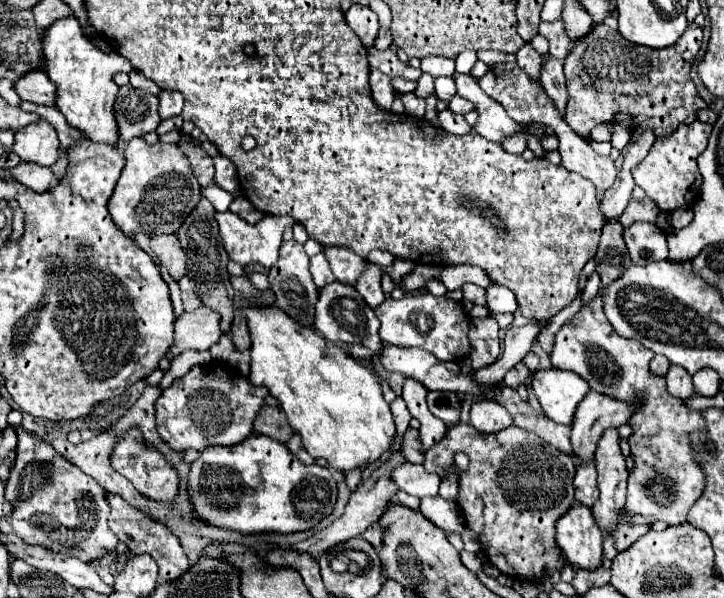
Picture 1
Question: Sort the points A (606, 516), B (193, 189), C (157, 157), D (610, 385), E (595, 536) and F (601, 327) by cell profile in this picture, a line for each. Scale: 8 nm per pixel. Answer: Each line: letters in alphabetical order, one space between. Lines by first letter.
A
B C
D F
E

